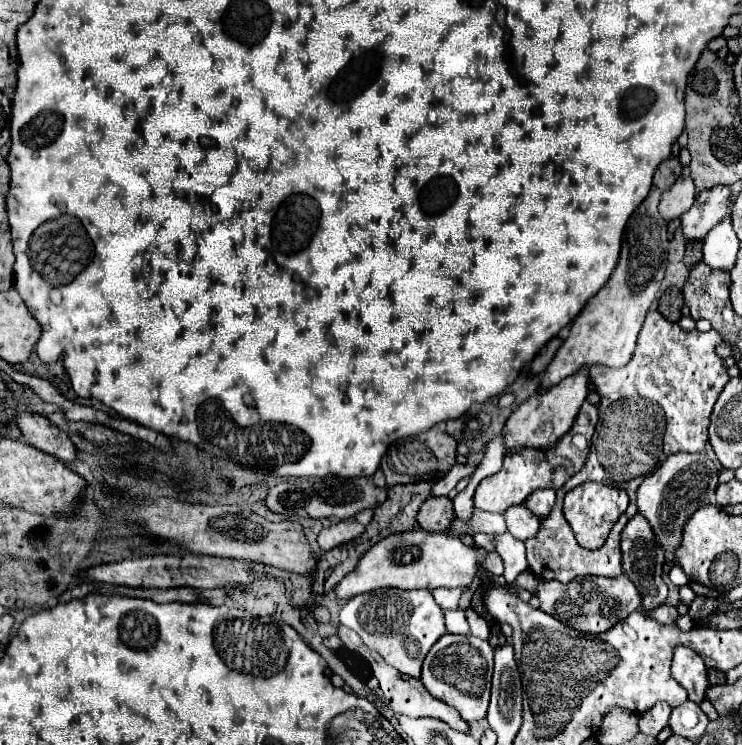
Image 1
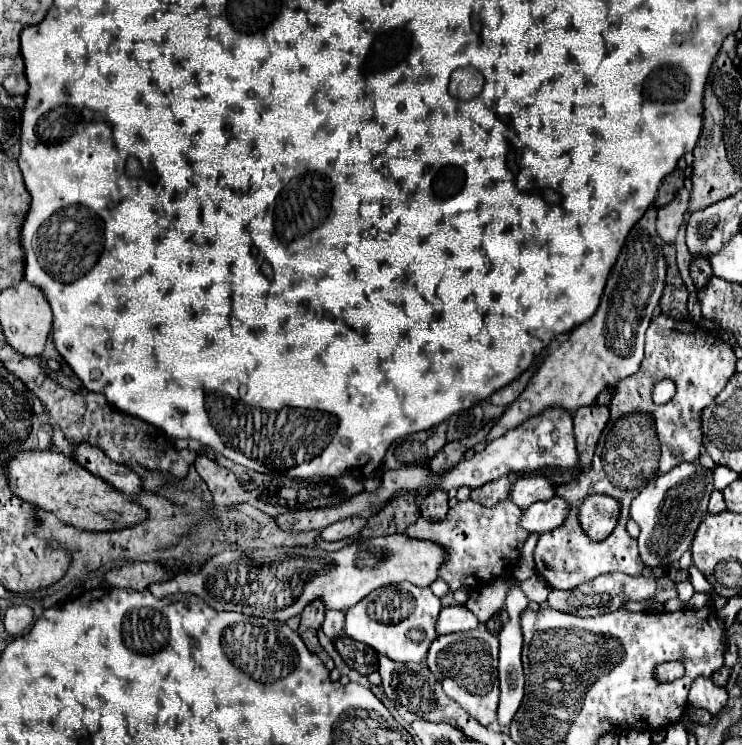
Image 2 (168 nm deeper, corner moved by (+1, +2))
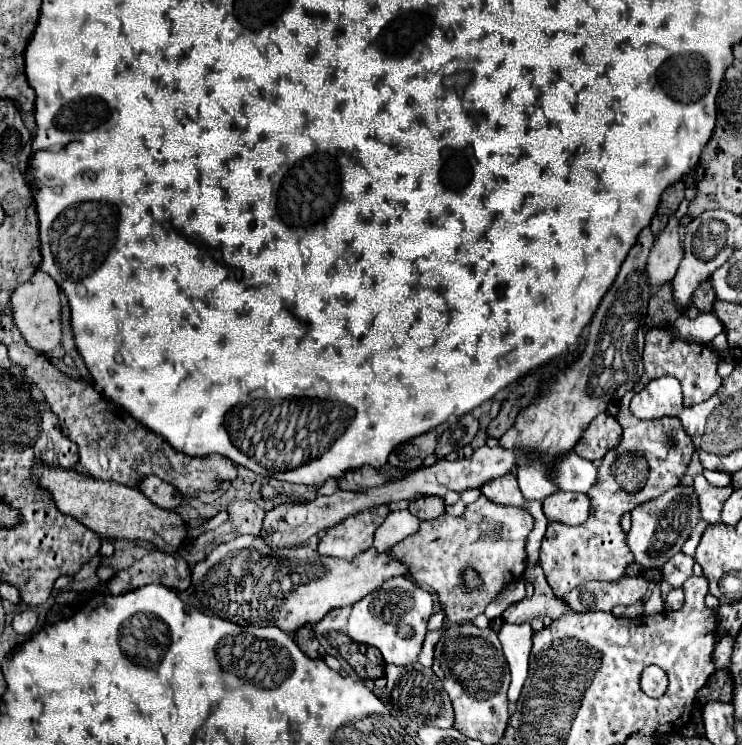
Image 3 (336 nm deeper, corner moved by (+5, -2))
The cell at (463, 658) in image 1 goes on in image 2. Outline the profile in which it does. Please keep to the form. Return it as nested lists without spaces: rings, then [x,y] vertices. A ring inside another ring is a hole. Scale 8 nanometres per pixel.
[[[486,627],[440,635],[432,641],[428,649],[428,667],[440,681],[444,693],[452,697],[464,711],[468,711],[480,725],[488,727],[496,721],[498,707],[498,637],[492,635]]]

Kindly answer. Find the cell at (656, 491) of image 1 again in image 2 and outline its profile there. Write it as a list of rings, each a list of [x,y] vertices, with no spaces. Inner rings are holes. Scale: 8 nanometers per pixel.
[[[682,463],[672,471],[652,479],[630,505],[630,517],[640,527],[640,557],[648,567],[676,563],[690,549],[694,533],[708,515],[708,499],[712,493],[712,471],[700,463]]]

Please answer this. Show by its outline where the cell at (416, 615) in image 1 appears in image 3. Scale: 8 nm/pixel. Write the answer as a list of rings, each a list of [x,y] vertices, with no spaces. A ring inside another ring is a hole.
[[[396,577],[388,579],[380,589],[354,603],[348,619],[348,637],[356,643],[376,647],[386,663],[410,665],[418,661],[426,625],[432,615],[432,595],[420,589],[414,579]]]

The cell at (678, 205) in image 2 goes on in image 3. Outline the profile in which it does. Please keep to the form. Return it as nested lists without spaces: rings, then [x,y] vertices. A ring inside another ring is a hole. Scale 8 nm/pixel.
[[[672,215],[668,225],[660,231],[660,235],[654,239],[654,247],[648,257],[648,277],[652,283],[652,289],[658,289],[660,285],[668,283],[680,261],[682,261],[682,247],[678,237],[678,219]]]

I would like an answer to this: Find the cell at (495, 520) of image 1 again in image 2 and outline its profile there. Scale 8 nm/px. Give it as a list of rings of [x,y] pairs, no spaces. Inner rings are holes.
[[[472,499],[458,503],[448,511],[442,521],[426,521],[418,519],[416,525],[410,525],[404,535],[414,539],[436,541],[446,549],[444,567],[440,567],[440,579],[444,579],[450,591],[468,587],[476,589],[480,583],[488,583],[496,577],[502,577],[506,571],[514,569],[520,559],[520,549],[524,541],[530,537],[520,527],[522,509],[514,505],[510,499],[504,499],[492,507],[484,507]]]

